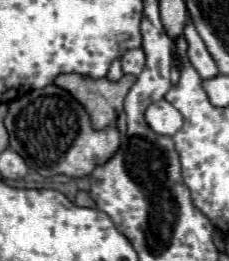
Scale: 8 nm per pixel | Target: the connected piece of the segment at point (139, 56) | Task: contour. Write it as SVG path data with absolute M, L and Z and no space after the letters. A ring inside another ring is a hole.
M141 47L137 49L131 49L127 51L123 57L121 57L121 65L123 65L123 73L129 73L129 75L139 75L143 65L145 65L145 53Z

